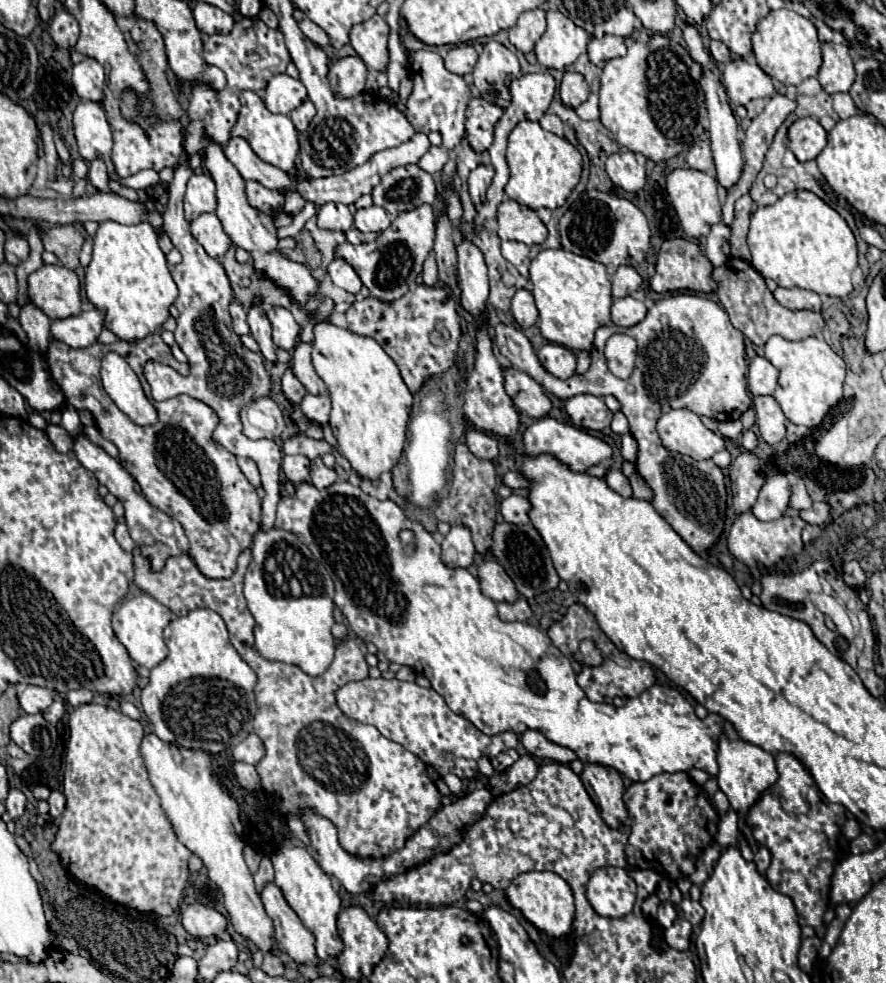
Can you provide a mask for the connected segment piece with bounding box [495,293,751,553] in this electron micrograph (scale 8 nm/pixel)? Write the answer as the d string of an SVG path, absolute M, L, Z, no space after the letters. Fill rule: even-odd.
M677 293L659 299L647 311L647 317L629 329L621 329L617 325L605 325L597 329L593 349L590 350L592 364L589 371L585 375L574 374L568 380L557 379L549 371L545 371L529 339L513 325L501 323L495 327L495 345L499 347L501 355L511 361L513 367L529 373L543 385L543 389L551 391L559 399L571 399L581 394L598 397L613 395L621 403L621 411L625 413L625 417L631 421L631 435L639 445L637 473L653 489L653 507L659 509L657 513L683 537L683 541L693 551L703 553L705 549L715 545L725 523L725 477L713 461L703 465L695 463L687 455L665 451L657 437L655 423L661 413L681 407L717 421L739 419L741 413L749 409L751 397L747 393L745 381L747 361L744 335L731 325L725 309L721 309L719 303L709 297ZM613 333L625 333L637 343L643 343L633 375L625 381L609 371L604 357L603 345Z

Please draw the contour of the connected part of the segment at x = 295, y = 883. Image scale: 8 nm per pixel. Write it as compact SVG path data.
M277 849L271 855L273 867L275 867L275 885L283 891L285 901L291 905L291 909L299 915L303 925L315 935L315 947L321 961L325 961L327 955L339 955L343 949L343 941L337 931L337 913L341 907L339 895L333 889L331 879L323 873L323 869L317 865L317 861L311 857L307 849Z

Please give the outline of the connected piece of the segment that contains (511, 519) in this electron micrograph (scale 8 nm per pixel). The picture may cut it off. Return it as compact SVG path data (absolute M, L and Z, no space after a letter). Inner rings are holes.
M509 495L499 503L499 513L507 523L515 523L515 525L529 523L527 511L529 511L529 501L521 495Z

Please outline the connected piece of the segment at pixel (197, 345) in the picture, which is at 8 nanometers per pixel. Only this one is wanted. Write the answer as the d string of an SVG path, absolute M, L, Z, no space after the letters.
M183 161L175 169L175 177L169 185L169 201L167 211L163 213L165 221L165 233L173 241L173 247L183 255L183 261L175 267L171 267L171 275L175 285L179 287L179 297L175 301L175 307L179 309L177 317L177 329L175 329L175 341L183 349L183 353L189 359L189 375L182 376L171 367L149 360L144 365L145 379L151 387L151 397L155 401L165 401L177 395L189 395L193 399L199 399L207 403L217 415L219 425L213 433L213 441L223 445L233 455L245 455L253 459L261 473L261 485L265 489L263 497L263 529L273 529L275 521L275 509L279 503L279 471L281 471L281 459L283 453L279 445L271 439L249 439L243 435L241 429L241 409L249 405L249 401L257 401L261 397L271 395L271 375L263 365L261 353L247 351L239 339L237 333L233 333L231 317L229 317L229 303L233 299L233 289L229 285L227 273L223 265L209 257L205 249L191 237L189 223L183 215L183 197L185 197L185 185L193 171L189 169L187 161Z

